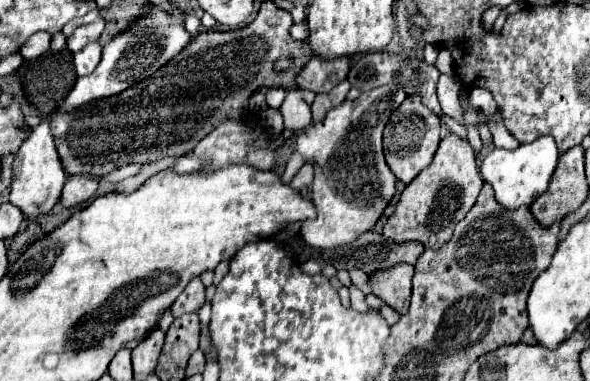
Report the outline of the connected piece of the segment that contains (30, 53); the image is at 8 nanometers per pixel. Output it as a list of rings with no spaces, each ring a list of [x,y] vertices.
[[[40,31],[40,33],[34,33],[32,37],[28,37],[28,41],[22,45],[20,49],[20,55],[24,59],[36,59],[40,55],[44,55],[48,49],[50,49],[50,33],[46,31]]]

